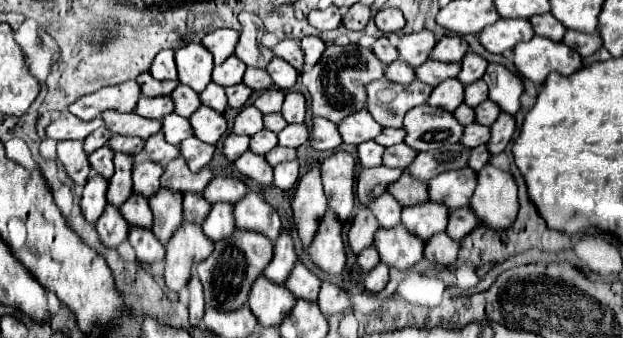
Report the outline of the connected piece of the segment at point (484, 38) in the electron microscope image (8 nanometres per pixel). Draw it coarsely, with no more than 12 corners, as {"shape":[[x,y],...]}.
{"shape":[[499,19],[479,33],[489,53],[511,51],[533,37],[527,19]]}

